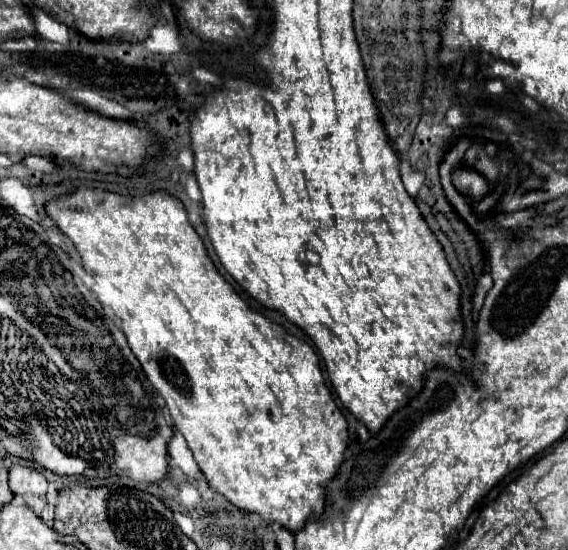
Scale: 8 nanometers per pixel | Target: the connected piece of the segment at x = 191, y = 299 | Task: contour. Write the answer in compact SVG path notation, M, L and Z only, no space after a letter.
M80 186L72 194L64 194L60 198L46 202L46 212L56 222L56 226L74 242L76 252L82 258L84 270L94 278L92 292L96 294L98 302L106 308L112 308L112 312L122 320L122 332L126 334L128 346L132 348L134 356L140 360L142 370L146 372L150 384L166 400L166 406L170 410L174 426L186 438L188 448L192 450L194 460L198 462L206 482L214 490L218 490L222 496L226 496L240 510L256 512L266 522L278 522L292 532L300 530L306 524L310 514L320 516L324 510L326 484L334 478L334 474L338 472L338 466L344 460L344 450L346 450L346 442L348 442L348 424L346 424L346 418L342 416L342 412L338 410L330 390L324 384L318 356L312 350L312 346L308 342L304 342L302 338L286 332L286 328L282 324L272 322L262 312L254 310L234 290L234 286L224 280L224 276L216 270L214 262L208 258L202 238L196 234L194 226L190 224L184 204L178 198L174 198L172 194L168 194L164 190L156 190L156 192L148 192L144 196L124 196L118 192L106 192L106 190Z

